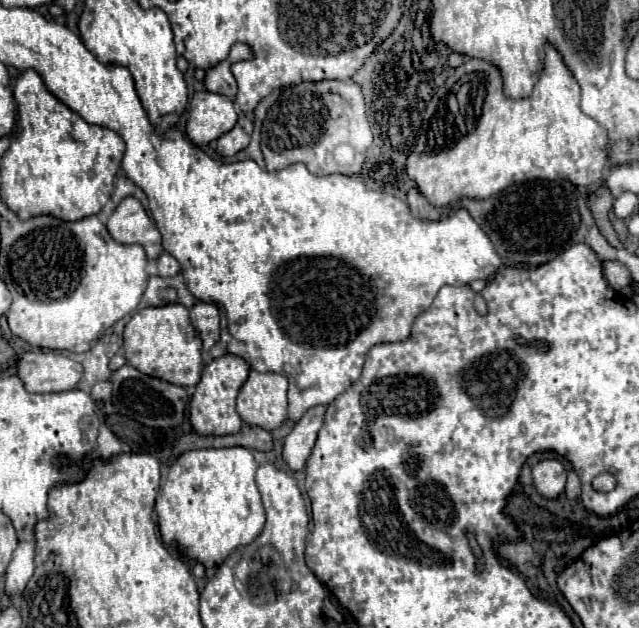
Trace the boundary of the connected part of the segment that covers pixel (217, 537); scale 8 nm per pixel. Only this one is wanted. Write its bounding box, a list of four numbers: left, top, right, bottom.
[156,446,266,566]

